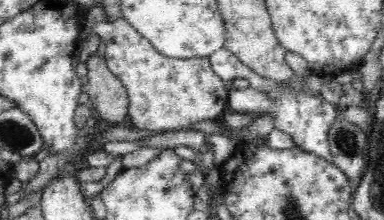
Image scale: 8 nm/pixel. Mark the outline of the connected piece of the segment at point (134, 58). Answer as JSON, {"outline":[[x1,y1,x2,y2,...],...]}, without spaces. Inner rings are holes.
{"outline":[[124,17,116,18,114,22,85,20,79,32,80,40,86,39,91,33,95,33,102,41,102,53,104,62,108,65,107,69,116,75,127,88,129,116,136,129,157,133,181,131,201,121,218,120,227,110,229,83,214,72,209,57,179,59,164,56]]}

